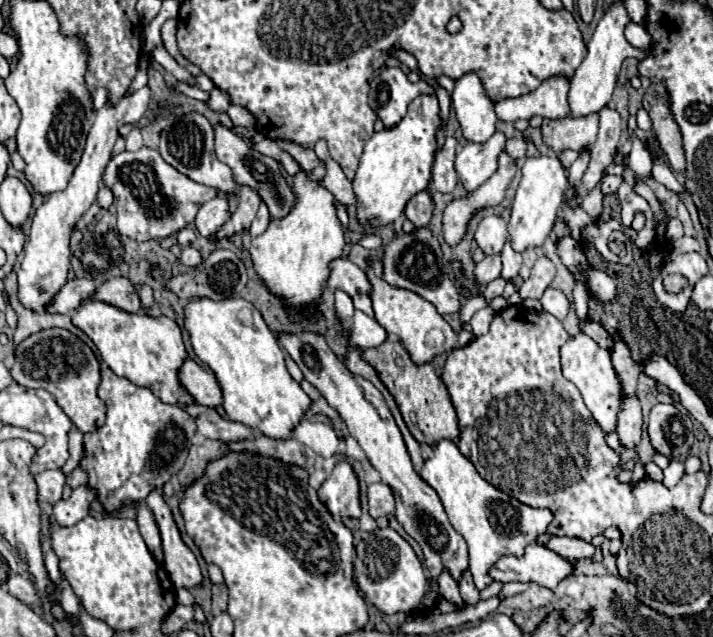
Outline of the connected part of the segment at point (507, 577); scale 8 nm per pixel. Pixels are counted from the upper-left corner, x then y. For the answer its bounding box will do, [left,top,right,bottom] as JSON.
[488,543,572,589]

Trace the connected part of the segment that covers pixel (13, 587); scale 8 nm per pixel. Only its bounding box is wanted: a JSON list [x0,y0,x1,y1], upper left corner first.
[6,573,40,607]

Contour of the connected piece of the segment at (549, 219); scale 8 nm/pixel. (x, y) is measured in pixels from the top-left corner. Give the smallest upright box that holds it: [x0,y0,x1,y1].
[508,155,568,251]

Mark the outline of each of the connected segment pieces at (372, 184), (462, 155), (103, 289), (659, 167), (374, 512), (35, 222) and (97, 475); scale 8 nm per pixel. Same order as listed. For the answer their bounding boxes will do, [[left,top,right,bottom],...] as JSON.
[[354,93,440,227],[456,131,506,191],[90,277,140,313],[654,157,686,195],[368,481,396,519],[18,87,150,315],[80,363,196,511]]

